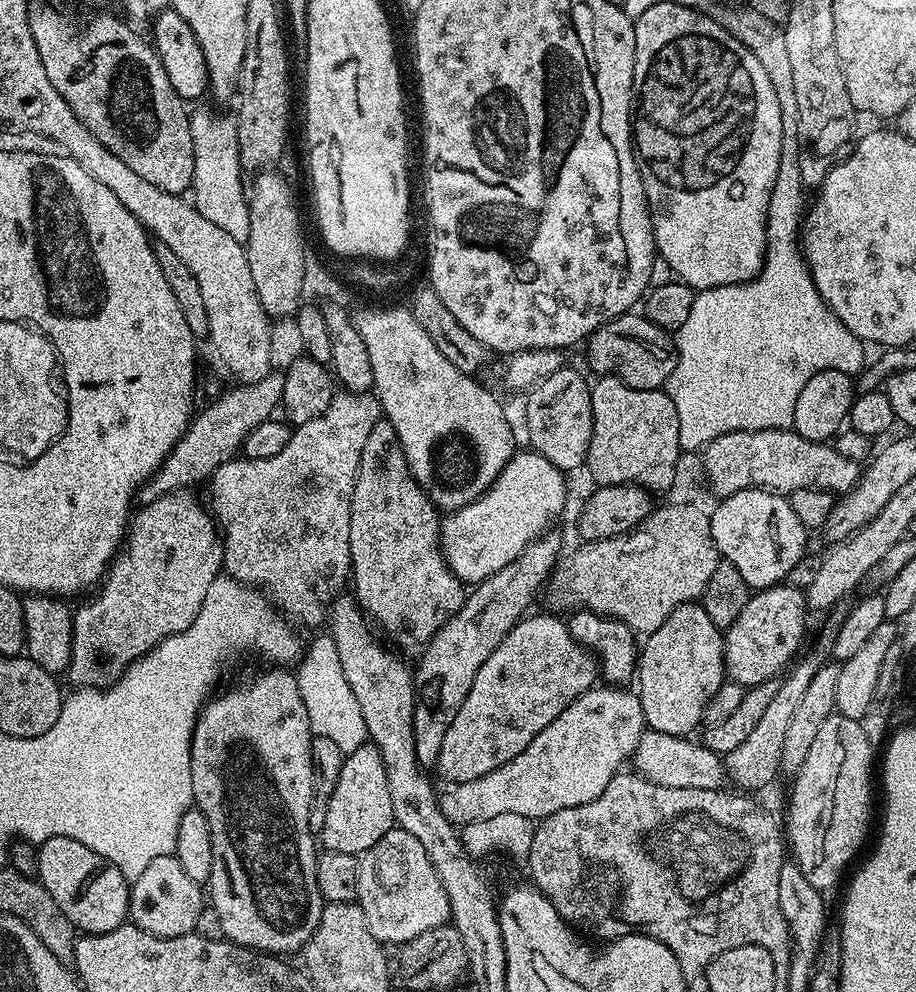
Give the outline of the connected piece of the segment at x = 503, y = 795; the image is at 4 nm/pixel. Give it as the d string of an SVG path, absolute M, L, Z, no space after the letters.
M593 686L584 692L542 734L522 750L510 762L506 762L498 770L490 774L482 774L482 778L474 778L470 782L452 784L449 792L439 797L440 809L445 818L457 826L482 823L486 819L495 818L500 814L520 814L533 822L539 822L546 816L552 816L558 810L570 806L582 806L586 802L594 802L606 786L621 771L624 763L631 761L636 755L638 746L646 731L644 711L640 705L639 695L635 691L627 692L624 686Z

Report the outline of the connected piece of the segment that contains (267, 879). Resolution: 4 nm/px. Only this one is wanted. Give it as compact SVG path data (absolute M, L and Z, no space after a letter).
M276 670L280 672L260 672L253 680L248 680L245 684L236 684L233 688L228 688L220 697L217 695L215 698L209 699L205 704L200 716L196 719L196 725L194 726L194 734L192 735L192 799L195 807L200 809L202 814L206 814L208 819L208 825L210 826L210 838L212 839L212 845L214 846L214 862L212 863L212 873L208 879L206 885L207 895L210 897L210 906L218 912L219 917L222 918L222 930L224 931L223 939L234 943L240 944L243 948L255 948L257 952L266 952L269 954L288 954L284 952L296 952L299 953L307 944L308 940L314 934L314 930L318 926L320 921L320 915L324 909L326 901L320 896L318 890L318 882L316 881L316 862L318 859L318 851L316 852L316 844L314 836L310 830L310 806L312 805L312 794L314 791L314 769L312 766L312 727L310 726L310 718L306 714L306 706L302 702L302 694L298 694L298 682L295 675L288 670Z

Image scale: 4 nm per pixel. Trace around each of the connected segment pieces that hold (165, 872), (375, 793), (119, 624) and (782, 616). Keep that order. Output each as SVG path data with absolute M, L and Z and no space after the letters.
M174 854L154 858L154 862L150 862L150 866L146 866L146 870L142 870L142 874L138 874L138 878L131 881L130 884L128 915L131 923L158 937L174 938L195 933L199 915L202 914L205 907L206 896L201 885L196 884L194 878L188 877L186 870L182 870L182 862L178 862L178 858Z
M365 742L358 750L344 757L338 786L326 810L322 839L329 852L345 852L351 856L369 852L390 829L394 827L394 806L390 802L390 786L380 749Z
M192 490L166 493L141 507L126 529L126 546L106 569L102 583L72 614L72 653L66 676L81 688L110 688L124 671L166 638L186 630L206 602L206 590L224 567L224 541L209 509L200 505Z
M787 582L749 595L740 617L723 633L727 679L745 686L777 679L797 659L796 651L804 640L804 623L808 616L810 609L805 593Z

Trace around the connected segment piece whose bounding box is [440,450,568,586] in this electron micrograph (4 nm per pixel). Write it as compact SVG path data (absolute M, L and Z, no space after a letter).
M531 450L517 451L483 496L479 496L465 508L459 508L457 512L443 517L440 526L440 551L444 554L449 570L465 585L475 586L490 578L490 574L498 574L502 566L510 566L510 562L514 562L514 558L518 558L518 554L522 554L526 546L533 544L539 536L553 527L552 520L559 518L560 511L568 500L568 488L564 485L564 480L565 473L546 462L542 454Z

